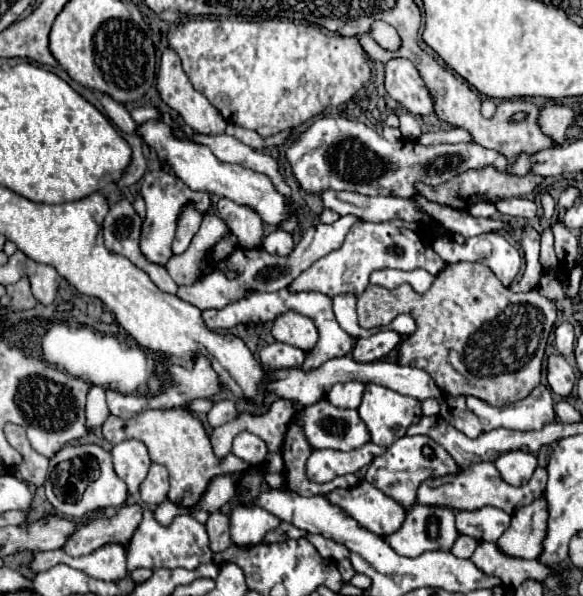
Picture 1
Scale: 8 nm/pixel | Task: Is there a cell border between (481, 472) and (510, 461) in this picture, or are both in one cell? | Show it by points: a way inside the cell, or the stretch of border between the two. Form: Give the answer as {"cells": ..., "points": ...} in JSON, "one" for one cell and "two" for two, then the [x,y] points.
{"cells":"two","points":[[494,463],[501,478],[511,486],[526,484],[533,477],[538,467]]}

